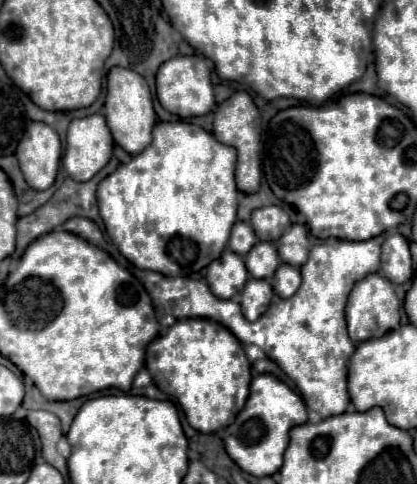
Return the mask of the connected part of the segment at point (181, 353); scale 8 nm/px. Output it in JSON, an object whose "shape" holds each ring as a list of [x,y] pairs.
{"shape":[[[177,320],[165,336],[155,338],[147,346],[145,368],[149,370],[155,384],[159,384],[163,392],[179,402],[187,422],[205,434],[229,426],[243,410],[249,396],[249,360],[245,358],[239,340],[225,326],[213,320]]]}

